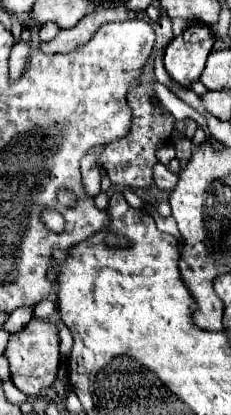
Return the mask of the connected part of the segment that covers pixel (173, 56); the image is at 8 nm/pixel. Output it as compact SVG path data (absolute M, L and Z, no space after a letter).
M190 23L182 35L168 43L164 51L164 67L168 75L182 87L188 87L204 71L204 63L212 45L212 29L204 23Z

